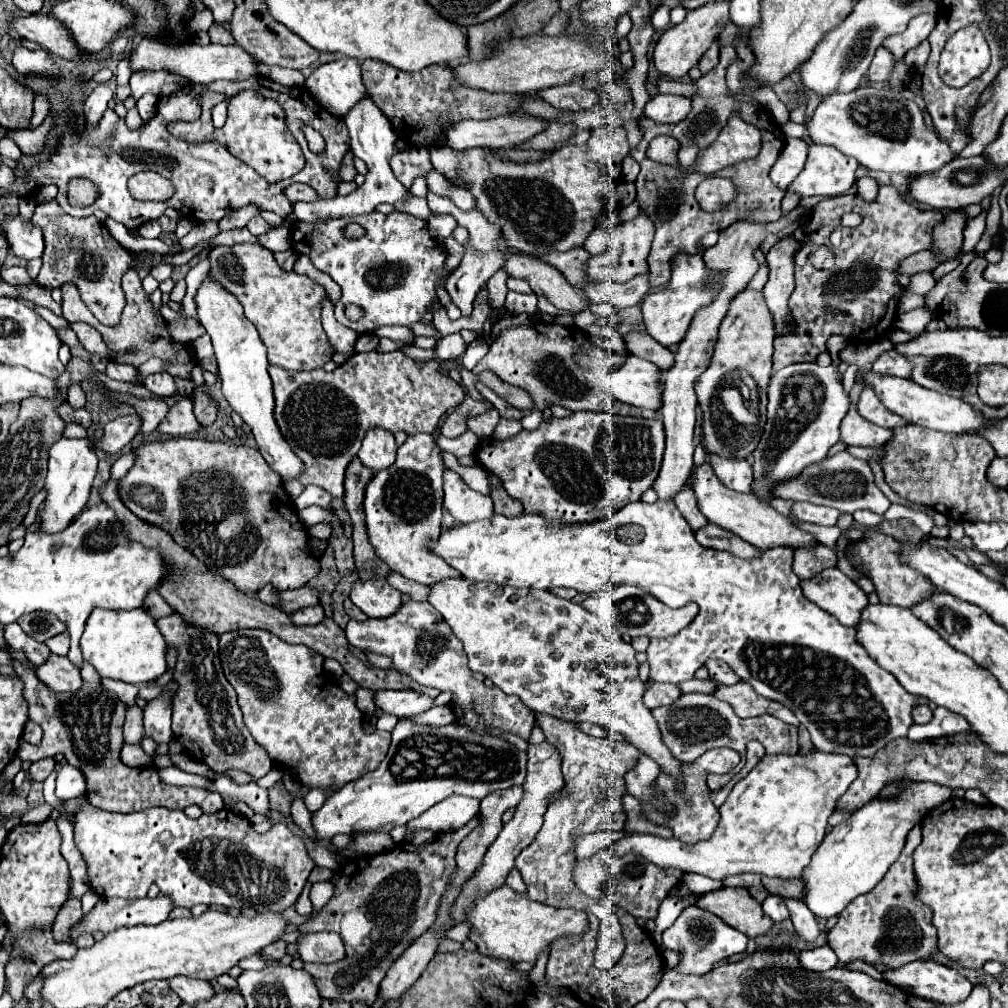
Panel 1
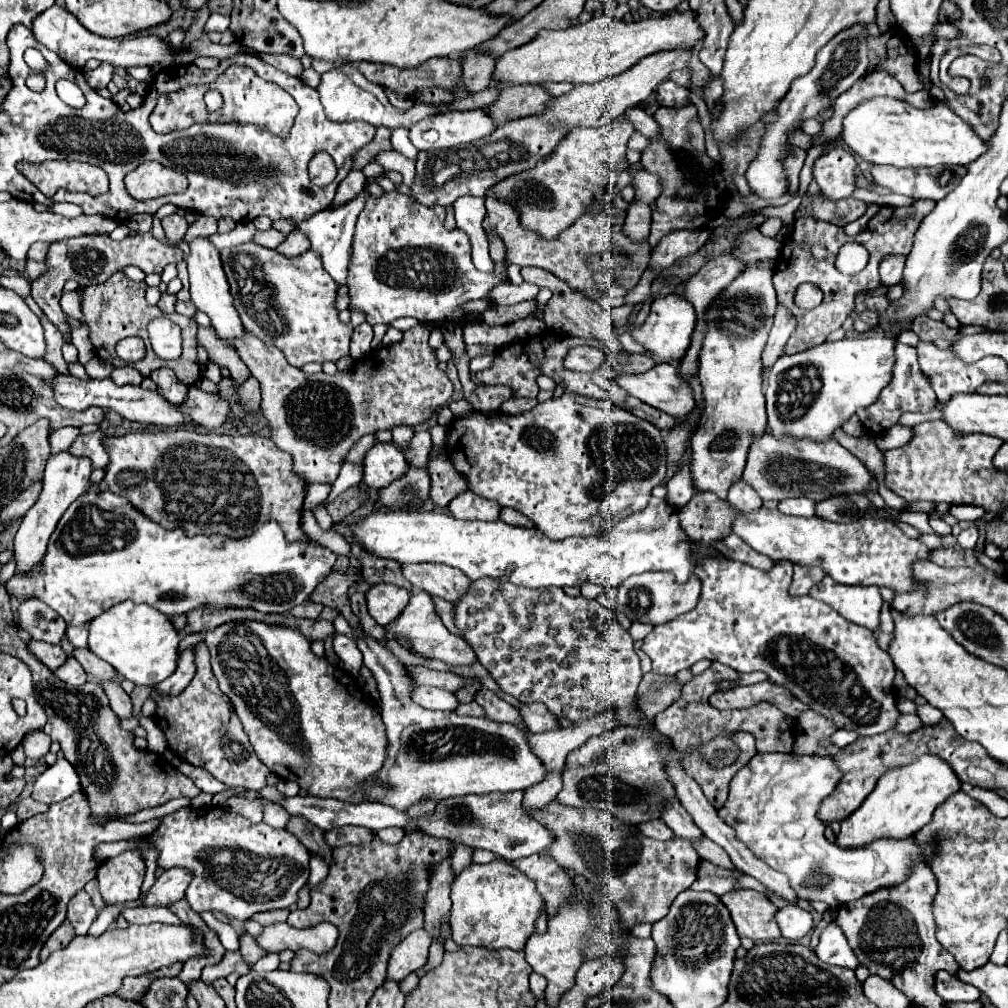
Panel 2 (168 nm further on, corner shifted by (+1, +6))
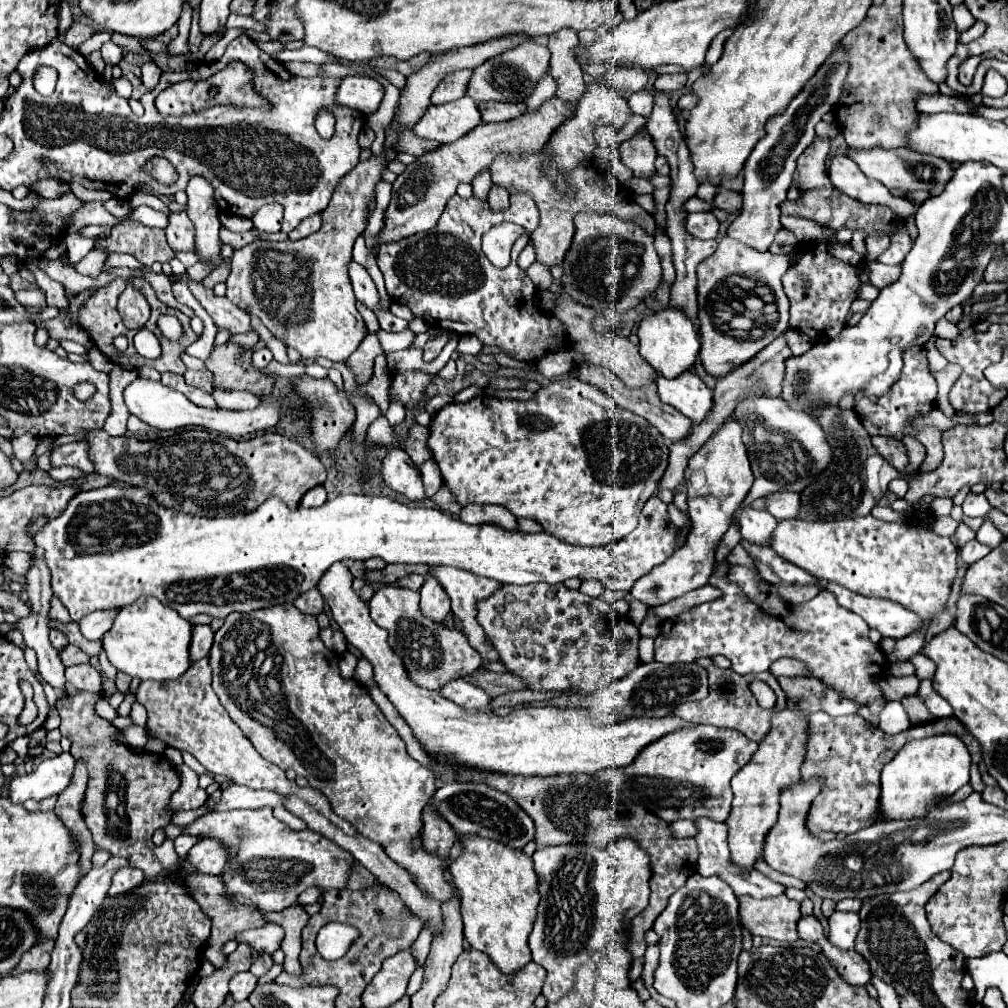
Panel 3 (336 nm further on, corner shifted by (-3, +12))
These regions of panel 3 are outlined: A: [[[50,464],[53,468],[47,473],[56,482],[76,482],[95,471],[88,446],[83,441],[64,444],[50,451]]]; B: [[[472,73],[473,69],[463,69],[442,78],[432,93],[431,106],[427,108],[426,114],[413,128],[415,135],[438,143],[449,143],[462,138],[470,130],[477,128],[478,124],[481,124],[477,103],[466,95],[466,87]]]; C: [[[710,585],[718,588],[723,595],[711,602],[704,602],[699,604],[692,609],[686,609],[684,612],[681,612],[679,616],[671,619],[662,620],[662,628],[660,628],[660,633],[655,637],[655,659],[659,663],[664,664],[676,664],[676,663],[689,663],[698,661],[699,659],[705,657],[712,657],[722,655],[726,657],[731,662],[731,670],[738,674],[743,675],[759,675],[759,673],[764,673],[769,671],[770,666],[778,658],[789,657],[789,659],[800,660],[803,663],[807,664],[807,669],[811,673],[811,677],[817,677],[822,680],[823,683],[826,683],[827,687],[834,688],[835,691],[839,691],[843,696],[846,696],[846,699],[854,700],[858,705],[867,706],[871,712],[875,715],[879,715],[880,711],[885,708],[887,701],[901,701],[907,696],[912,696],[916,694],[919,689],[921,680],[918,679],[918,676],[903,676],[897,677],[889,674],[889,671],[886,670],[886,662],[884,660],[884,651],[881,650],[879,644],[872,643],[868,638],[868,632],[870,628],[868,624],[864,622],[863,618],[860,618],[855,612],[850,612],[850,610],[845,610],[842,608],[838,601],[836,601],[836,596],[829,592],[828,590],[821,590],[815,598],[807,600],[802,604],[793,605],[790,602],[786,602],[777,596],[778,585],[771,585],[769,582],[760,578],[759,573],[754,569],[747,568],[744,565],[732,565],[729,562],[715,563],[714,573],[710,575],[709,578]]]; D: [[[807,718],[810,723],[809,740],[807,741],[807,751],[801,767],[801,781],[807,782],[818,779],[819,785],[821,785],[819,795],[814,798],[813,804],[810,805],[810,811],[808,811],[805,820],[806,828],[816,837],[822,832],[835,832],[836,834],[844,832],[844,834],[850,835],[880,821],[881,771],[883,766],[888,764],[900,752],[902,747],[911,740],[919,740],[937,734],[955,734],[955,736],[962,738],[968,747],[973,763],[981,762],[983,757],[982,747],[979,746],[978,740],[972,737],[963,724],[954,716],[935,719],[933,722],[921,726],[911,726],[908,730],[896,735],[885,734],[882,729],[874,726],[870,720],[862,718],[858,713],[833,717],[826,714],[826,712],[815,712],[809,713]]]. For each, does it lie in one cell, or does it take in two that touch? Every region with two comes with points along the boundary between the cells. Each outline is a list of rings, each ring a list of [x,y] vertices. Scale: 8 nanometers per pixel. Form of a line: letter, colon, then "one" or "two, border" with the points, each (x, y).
A: two, border (53, 467), (70, 465), (77, 467), (85, 474)
B: two, border (465, 95), (444, 103), (431, 104)
C: two, border (885, 670), (879, 675), (876, 682), (887, 700)
D: one

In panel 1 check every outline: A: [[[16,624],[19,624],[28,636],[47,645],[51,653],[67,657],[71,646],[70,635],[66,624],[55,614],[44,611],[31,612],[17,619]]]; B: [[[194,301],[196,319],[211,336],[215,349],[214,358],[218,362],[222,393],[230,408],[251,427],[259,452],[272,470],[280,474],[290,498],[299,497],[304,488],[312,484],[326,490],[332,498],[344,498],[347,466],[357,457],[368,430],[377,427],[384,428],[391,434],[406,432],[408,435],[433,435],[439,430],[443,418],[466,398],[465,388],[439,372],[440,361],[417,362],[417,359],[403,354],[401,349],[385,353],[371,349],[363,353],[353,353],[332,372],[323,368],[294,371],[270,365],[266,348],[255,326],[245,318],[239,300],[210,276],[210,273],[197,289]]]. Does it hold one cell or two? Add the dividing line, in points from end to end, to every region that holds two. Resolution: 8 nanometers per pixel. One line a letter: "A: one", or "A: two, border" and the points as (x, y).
A: two, border (65, 628), (57, 635), (43, 642)
B: two, border (269, 364), (273, 417), (282, 437), (303, 466), (298, 476), (285, 482)

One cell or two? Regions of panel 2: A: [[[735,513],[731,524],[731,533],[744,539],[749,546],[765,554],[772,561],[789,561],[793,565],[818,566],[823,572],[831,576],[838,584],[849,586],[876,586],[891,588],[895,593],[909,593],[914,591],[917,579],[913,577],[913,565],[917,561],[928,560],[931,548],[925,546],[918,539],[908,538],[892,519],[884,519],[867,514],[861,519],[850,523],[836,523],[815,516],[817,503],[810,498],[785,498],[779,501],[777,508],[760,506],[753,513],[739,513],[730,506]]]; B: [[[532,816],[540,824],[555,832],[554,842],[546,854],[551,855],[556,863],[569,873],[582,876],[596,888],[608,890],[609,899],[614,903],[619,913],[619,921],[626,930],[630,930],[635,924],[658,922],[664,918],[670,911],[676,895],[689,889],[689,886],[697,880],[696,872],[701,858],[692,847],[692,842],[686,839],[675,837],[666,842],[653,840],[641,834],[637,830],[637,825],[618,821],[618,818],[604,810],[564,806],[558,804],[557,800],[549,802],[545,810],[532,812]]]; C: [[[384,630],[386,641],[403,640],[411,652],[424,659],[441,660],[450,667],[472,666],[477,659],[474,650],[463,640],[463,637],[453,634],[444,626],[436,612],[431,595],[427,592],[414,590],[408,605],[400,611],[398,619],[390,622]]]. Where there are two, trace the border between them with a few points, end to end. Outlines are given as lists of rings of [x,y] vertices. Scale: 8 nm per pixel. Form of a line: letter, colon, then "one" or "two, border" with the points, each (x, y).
A: two, border (777, 509), (786, 514), (802, 515), (805, 517), (814, 516)
B: one
C: one

